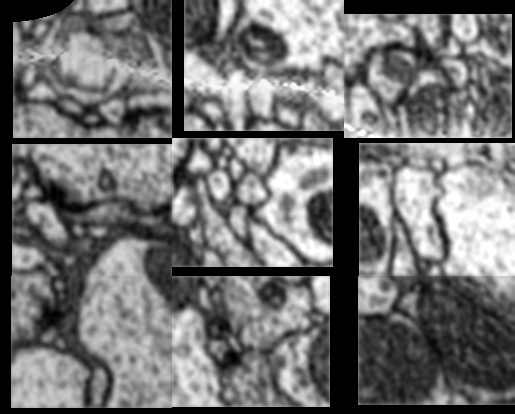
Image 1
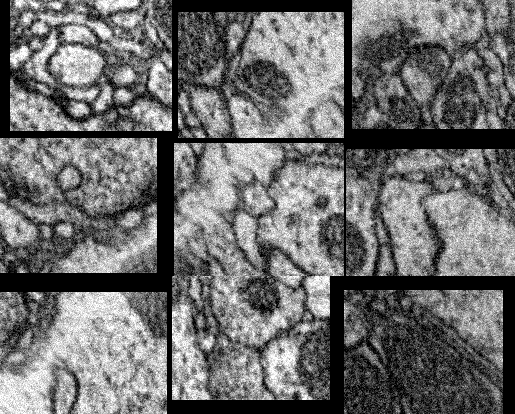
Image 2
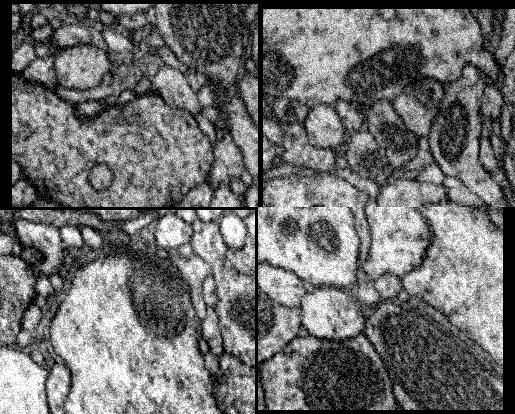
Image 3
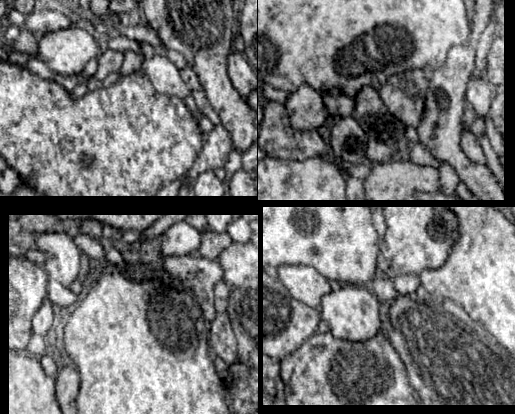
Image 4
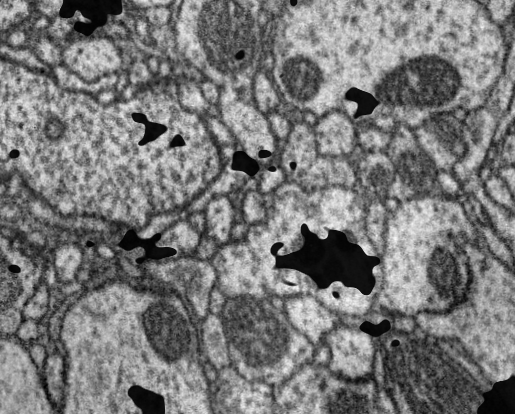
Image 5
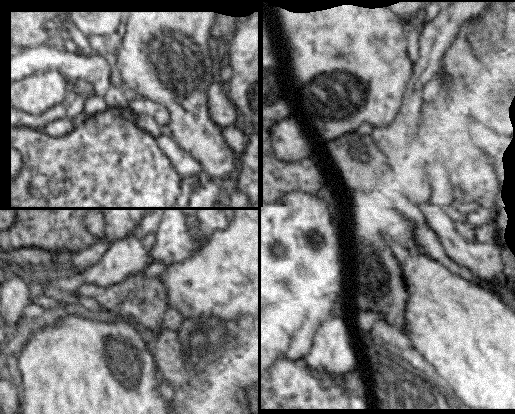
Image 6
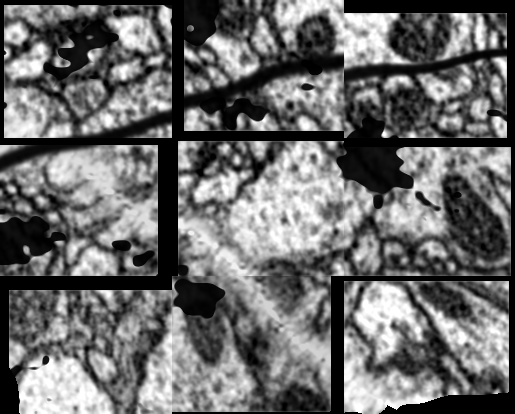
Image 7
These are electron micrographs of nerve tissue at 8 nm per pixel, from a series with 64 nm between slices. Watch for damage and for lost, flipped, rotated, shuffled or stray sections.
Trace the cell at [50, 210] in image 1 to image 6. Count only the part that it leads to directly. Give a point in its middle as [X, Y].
[15, 296]

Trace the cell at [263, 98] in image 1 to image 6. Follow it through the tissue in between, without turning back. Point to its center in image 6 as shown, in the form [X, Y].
[223, 113]

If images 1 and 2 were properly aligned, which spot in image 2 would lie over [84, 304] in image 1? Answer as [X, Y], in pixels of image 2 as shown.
[51, 329]

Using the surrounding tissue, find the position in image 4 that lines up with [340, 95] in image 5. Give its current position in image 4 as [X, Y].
[306, 66]

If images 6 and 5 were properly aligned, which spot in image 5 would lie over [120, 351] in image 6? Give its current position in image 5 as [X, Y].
[165, 330]

